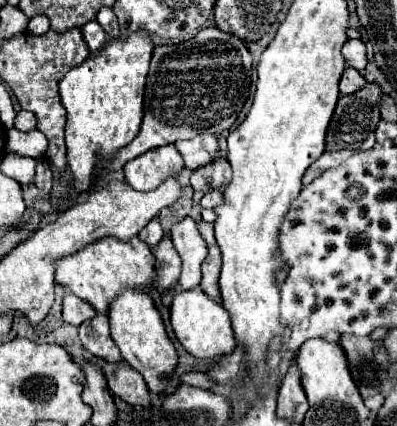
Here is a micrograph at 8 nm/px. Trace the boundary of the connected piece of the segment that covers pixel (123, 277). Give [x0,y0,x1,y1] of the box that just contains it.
[55,236,155,314]

